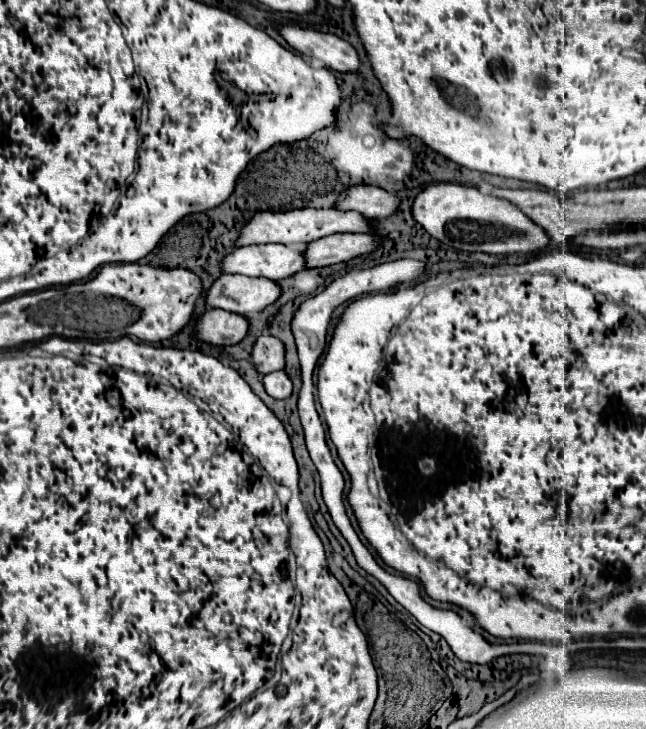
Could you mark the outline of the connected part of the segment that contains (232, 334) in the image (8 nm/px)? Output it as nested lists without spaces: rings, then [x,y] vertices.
[[[206,310],[194,330],[194,338],[212,346],[238,344],[248,332],[248,320],[224,310]]]

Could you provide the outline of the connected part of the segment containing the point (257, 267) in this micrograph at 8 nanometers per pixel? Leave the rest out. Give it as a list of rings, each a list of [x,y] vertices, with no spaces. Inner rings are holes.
[[[264,244],[264,246],[244,246],[230,252],[220,262],[222,274],[242,274],[260,276],[268,280],[282,280],[300,270],[304,270],[302,248],[288,248],[284,244]]]

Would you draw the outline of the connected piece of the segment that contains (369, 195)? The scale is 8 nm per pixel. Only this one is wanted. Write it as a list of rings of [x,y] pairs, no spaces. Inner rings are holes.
[[[356,184],[342,190],[332,208],[342,212],[356,210],[368,220],[384,220],[398,208],[398,198],[378,186]]]

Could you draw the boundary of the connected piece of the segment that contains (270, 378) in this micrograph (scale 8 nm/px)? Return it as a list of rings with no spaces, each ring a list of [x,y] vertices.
[[[272,372],[268,376],[264,376],[264,390],[268,396],[276,398],[276,400],[286,400],[292,394],[292,382],[288,380],[286,372]]]

